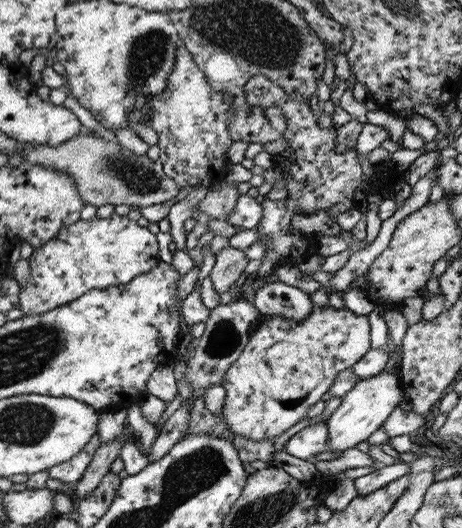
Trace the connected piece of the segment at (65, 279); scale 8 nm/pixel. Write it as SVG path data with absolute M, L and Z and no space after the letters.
M113 213L107 219L79 219L75 224L62 228L55 238L48 240L41 248L35 248L27 259L31 276L25 290L17 288L19 309L27 316L38 315L77 300L90 290L127 284L135 280L135 276L147 274L158 266L160 260L157 252L156 234L127 216Z

